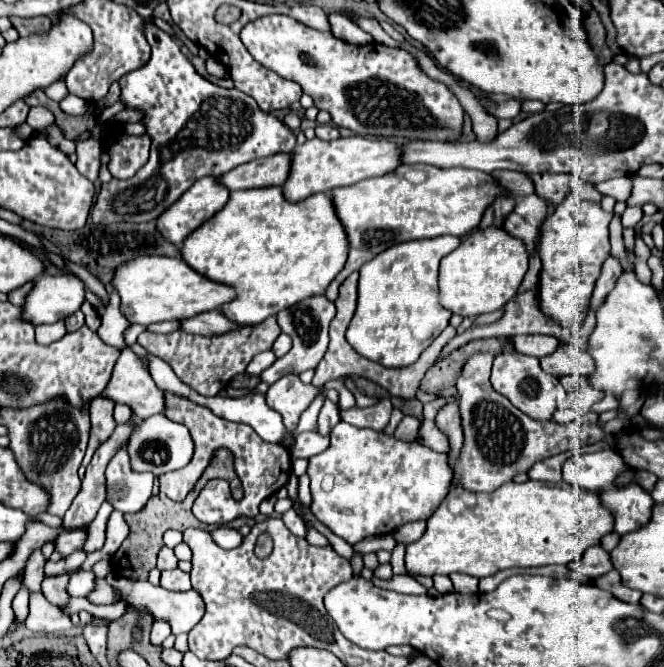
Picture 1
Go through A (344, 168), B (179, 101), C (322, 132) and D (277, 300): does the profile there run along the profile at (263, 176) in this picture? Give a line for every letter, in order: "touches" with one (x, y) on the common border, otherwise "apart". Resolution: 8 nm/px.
A: touches (289, 169)
B: touches (255, 159)
C: apart
D: touches (256, 188)

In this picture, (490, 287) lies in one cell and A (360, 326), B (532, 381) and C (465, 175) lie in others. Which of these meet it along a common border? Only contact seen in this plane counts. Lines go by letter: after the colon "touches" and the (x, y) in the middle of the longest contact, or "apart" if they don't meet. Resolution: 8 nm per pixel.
A: touches (437, 279)
B: apart
C: touches (469, 233)

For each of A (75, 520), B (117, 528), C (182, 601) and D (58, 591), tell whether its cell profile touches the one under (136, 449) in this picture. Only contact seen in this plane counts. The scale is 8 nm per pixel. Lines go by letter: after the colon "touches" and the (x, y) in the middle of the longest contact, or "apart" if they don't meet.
A: touches (131, 432)
B: apart
C: apart
D: apart

